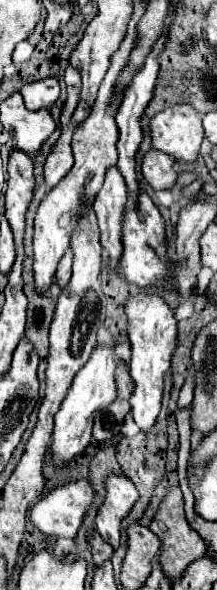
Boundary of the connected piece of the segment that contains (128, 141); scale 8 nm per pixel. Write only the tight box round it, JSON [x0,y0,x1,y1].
[115,33,167,195]

